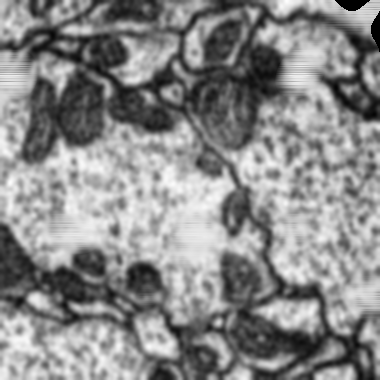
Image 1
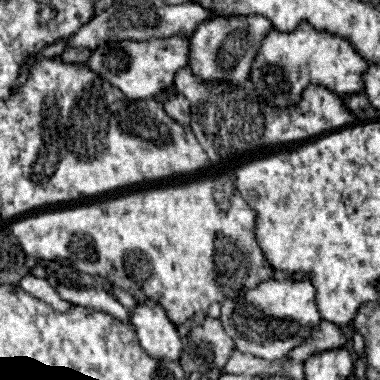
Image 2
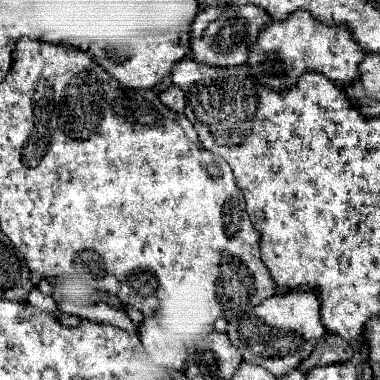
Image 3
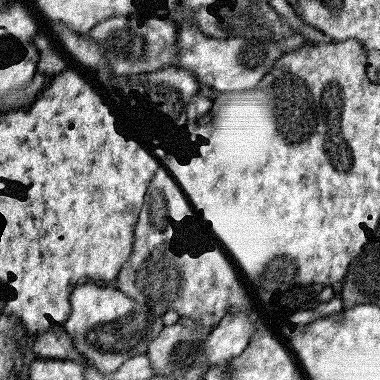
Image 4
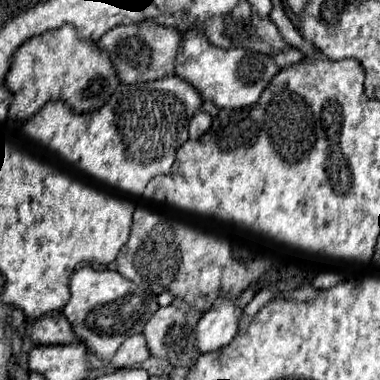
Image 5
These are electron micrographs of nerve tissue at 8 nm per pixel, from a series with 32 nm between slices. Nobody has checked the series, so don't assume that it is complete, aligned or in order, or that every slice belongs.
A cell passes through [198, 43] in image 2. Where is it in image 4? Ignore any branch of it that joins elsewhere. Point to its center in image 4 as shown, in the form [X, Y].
[137, 45]

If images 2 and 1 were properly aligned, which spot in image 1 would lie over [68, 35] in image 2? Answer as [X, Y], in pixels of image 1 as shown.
[64, 24]

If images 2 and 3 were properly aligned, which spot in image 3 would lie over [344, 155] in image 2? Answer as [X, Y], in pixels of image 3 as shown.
[349, 167]

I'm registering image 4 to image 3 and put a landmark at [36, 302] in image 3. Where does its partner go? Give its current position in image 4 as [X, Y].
[334, 308]

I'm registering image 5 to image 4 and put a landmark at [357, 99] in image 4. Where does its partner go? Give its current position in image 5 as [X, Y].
[356, 115]

